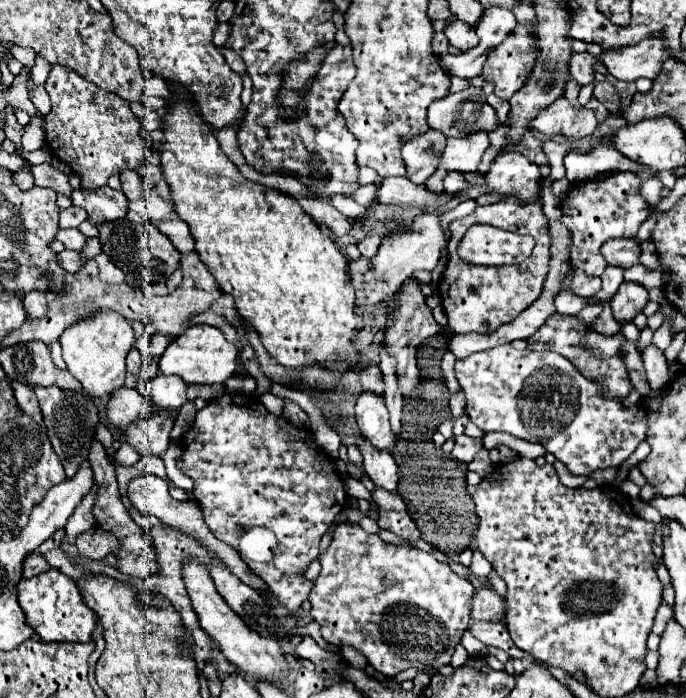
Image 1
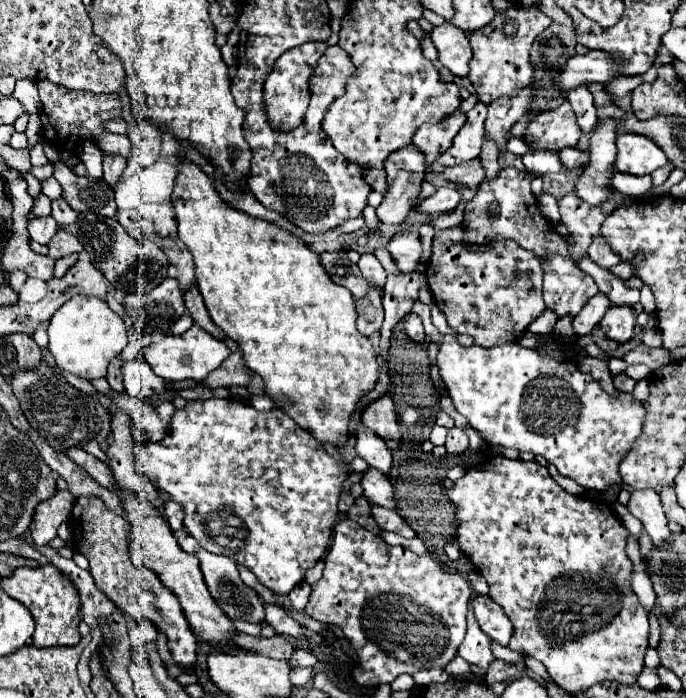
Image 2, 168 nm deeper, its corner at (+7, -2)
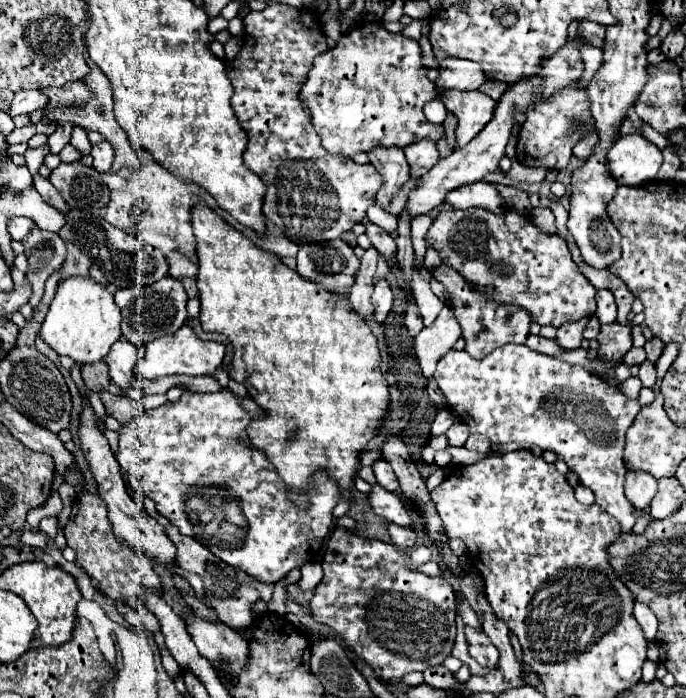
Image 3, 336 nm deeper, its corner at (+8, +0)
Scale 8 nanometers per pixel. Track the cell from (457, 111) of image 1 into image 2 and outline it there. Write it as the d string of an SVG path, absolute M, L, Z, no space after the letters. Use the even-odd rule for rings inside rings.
M455 112L453 116L441 120L439 124L425 124L417 130L417 134L413 136L413 144L417 146L417 150L425 154L427 166L431 166L435 158L451 146L455 134L463 124L465 124L465 114Z

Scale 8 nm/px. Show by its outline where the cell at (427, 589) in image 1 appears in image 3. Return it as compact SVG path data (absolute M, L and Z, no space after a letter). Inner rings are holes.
M340 526L334 528L326 542L322 556L324 578L314 588L310 600L312 618L338 632L348 648L374 670L378 680L394 682L412 670L424 672L430 666L442 664L452 652L456 640L456 592L446 580L430 578L416 570L416 564L426 564L428 560L432 560L432 550L428 546L402 552L394 544L366 540Z

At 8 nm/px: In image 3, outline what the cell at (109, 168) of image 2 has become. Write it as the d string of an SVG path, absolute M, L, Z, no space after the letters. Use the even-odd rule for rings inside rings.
M102 142L102 144L94 144L92 146L92 158L94 158L94 168L98 172L110 172L112 162L116 158L116 152L114 152L112 144Z

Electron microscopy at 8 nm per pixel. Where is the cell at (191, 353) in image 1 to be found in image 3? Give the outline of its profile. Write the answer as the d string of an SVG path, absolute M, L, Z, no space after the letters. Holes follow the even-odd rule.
M184 324L178 332L156 338L152 342L146 344L144 348L144 356L138 364L138 374L142 378L148 380L158 380L164 376L172 376L172 374L190 374L190 376L202 376L202 374L210 374L216 368L222 366L222 358L226 354L226 346L214 340L200 340L194 330Z

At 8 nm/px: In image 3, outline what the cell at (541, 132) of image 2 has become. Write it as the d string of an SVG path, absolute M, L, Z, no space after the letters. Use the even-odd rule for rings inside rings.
M570 84L568 88L564 88L564 92L556 92L556 96L550 96L544 104L536 104L532 112L526 112L526 122L522 124L518 136L516 160L530 168L548 166L554 170L562 170L568 166L574 144L586 134L590 124L592 114L588 112L586 90Z

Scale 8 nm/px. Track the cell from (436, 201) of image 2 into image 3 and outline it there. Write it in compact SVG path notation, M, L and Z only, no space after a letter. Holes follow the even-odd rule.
M474 182L454 188L446 194L446 204L452 208L488 208L492 212L506 212L506 204L496 188L488 182Z

